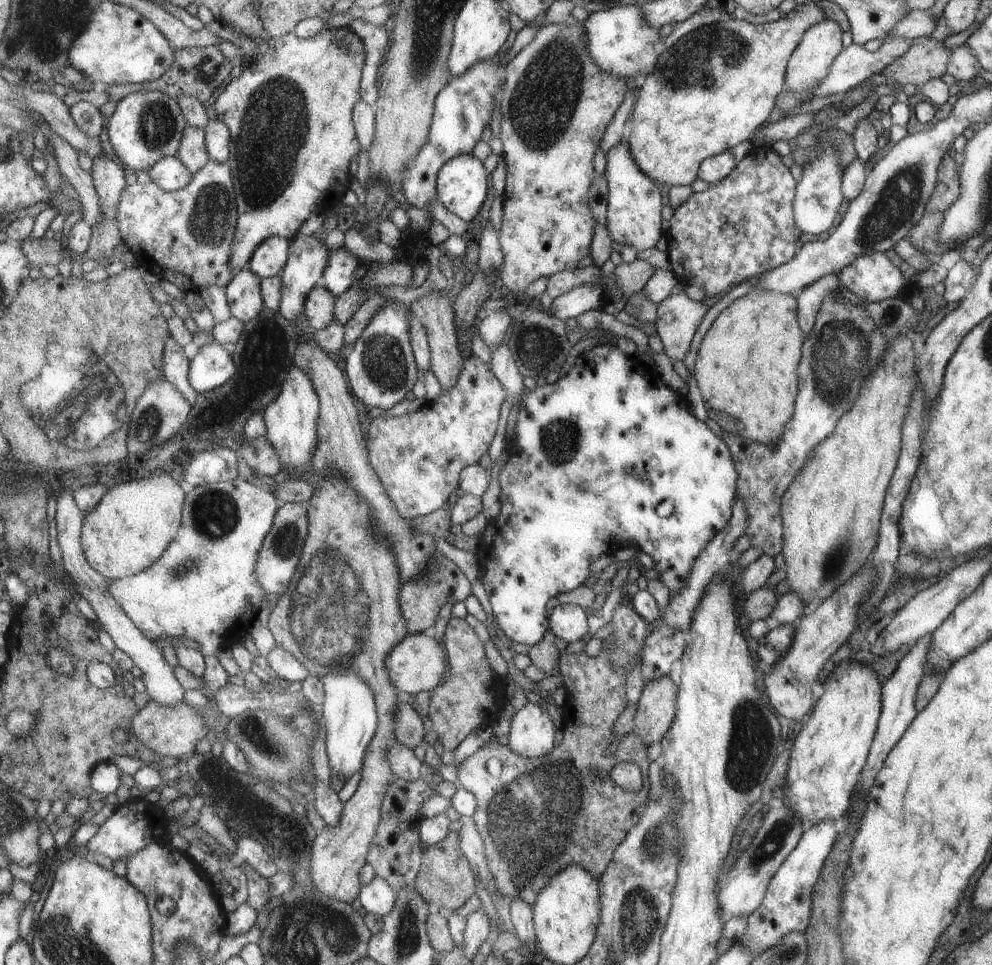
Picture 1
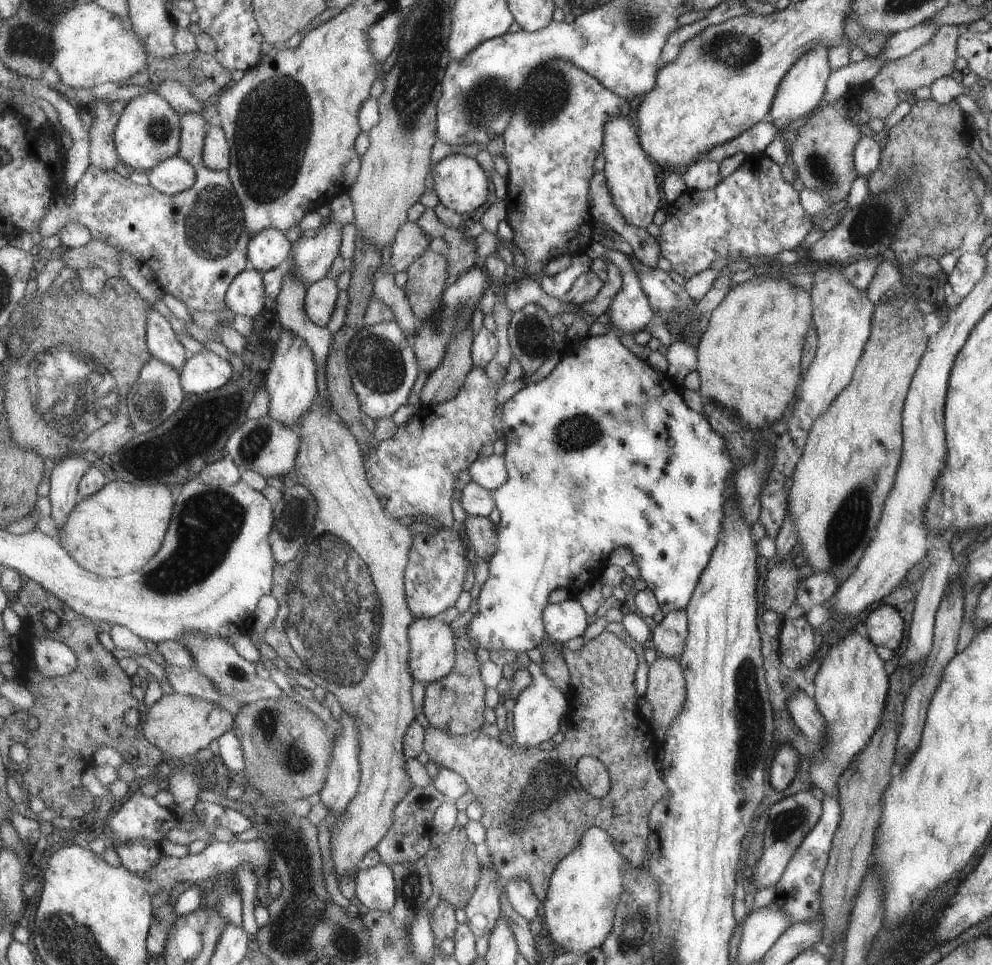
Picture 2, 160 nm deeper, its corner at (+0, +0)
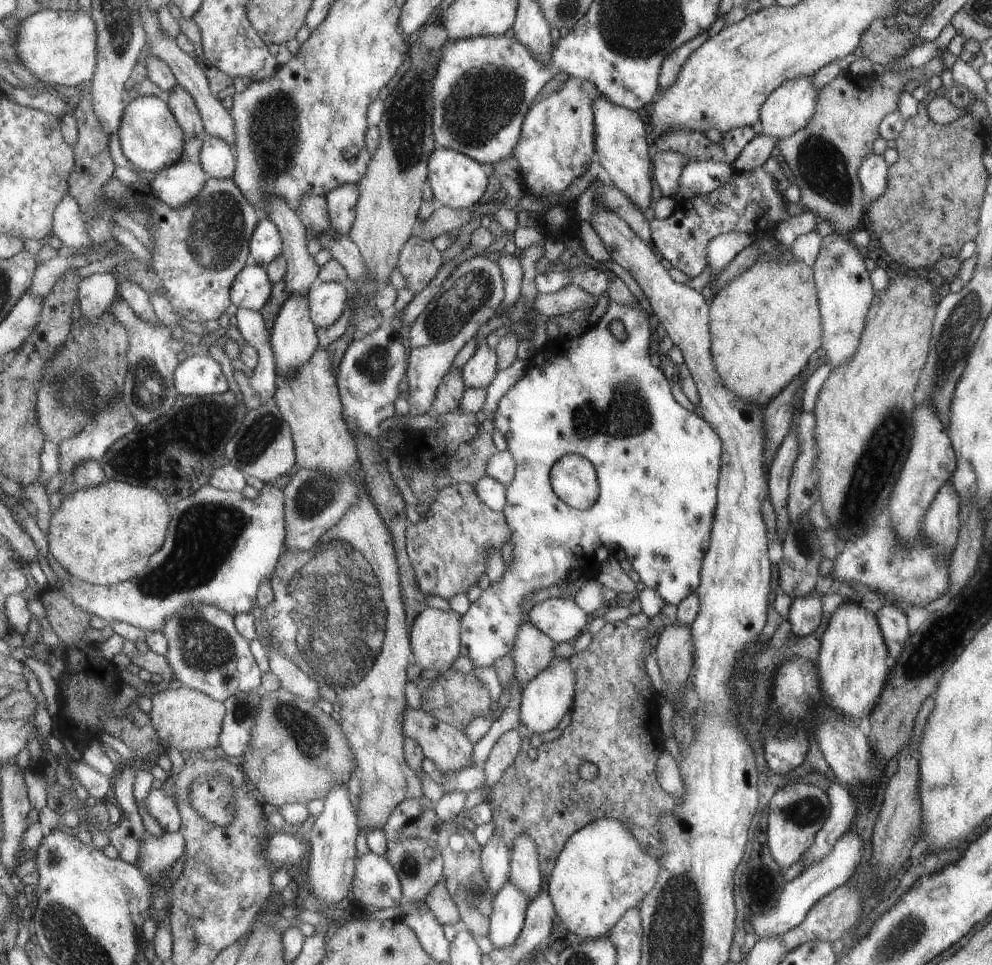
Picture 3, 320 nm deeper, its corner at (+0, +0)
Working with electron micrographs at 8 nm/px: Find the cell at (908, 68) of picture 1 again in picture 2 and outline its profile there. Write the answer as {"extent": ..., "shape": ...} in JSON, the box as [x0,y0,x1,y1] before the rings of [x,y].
{"extent":[786,25,958,204],"shape":[[[941,25],[927,43],[904,57],[889,61],[871,80],[853,86],[852,92],[845,91],[835,101],[816,107],[805,123],[796,128],[794,139],[786,146],[791,167],[797,171],[804,188],[817,191],[830,204],[842,201],[855,180],[855,146],[863,136],[861,125],[873,117],[884,119],[889,116],[899,102],[899,90],[929,86],[939,77],[950,75],[954,70],[953,62],[958,57],[958,35],[957,25]]]}

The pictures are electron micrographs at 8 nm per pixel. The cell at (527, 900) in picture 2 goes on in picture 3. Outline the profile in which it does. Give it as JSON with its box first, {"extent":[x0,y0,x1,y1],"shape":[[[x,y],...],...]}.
{"extent":[510,833,544,902],"shape":[[[521,833],[515,839],[511,853],[510,880],[529,895],[531,902],[544,884],[537,843],[532,836]]]}

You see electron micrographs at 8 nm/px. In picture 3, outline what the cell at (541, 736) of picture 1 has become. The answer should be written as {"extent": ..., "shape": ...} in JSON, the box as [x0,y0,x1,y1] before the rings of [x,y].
{"extent":[520,657,577,734],"shape":[[[555,657],[543,672],[533,678],[524,688],[520,707],[521,723],[535,734],[549,732],[559,726],[559,722],[569,714],[575,700],[577,675],[570,659]]]}

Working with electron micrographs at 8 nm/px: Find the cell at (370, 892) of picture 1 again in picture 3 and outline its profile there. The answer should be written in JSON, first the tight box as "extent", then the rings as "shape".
{"extent":[352,850,405,910],"shape":[[[371,850],[358,859],[352,892],[359,904],[377,910],[399,907],[405,902],[397,869],[386,855]]]}

